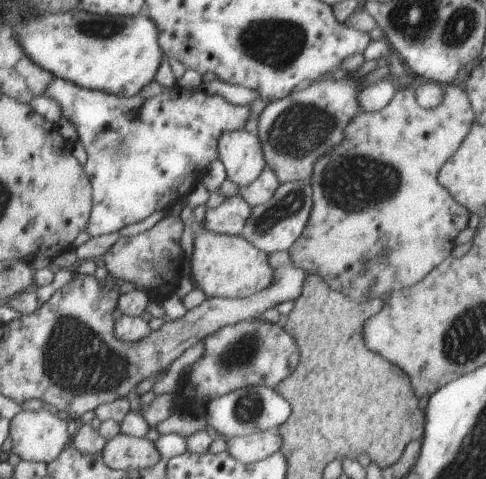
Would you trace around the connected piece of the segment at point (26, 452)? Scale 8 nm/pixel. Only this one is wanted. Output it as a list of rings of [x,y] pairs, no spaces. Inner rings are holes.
[[[49,407],[34,411],[20,411],[11,419],[8,436],[12,438],[11,451],[22,461],[33,463],[53,461],[70,443],[68,419]]]

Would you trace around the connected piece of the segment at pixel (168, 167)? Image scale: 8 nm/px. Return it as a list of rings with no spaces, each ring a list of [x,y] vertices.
[[[55,79],[50,82],[50,86],[44,90],[42,96],[50,96],[50,98],[54,98],[54,100],[60,104],[62,116],[75,127],[78,140],[87,152],[87,161],[83,167],[86,176],[88,176],[88,180],[90,180],[90,186],[92,187],[92,208],[86,232],[88,232],[91,237],[116,233],[121,228],[124,228],[124,226],[136,224],[136,222],[144,220],[144,218],[154,212],[168,209],[171,204],[179,202],[182,195],[188,195],[197,183],[203,180],[203,175],[208,166],[218,159],[218,138],[220,138],[224,132],[232,132],[245,128],[250,118],[251,110],[251,106],[249,105],[242,106],[230,103],[222,96],[212,93],[208,94],[203,87],[189,89],[176,86],[173,89],[167,88],[163,93],[153,97],[151,100],[141,100],[138,96],[136,96],[136,98],[120,98],[120,96],[112,96],[112,94],[108,94],[108,92],[86,90],[86,88],[80,88],[80,86],[76,86],[76,84],[72,84],[72,82],[68,82],[67,80]]]

